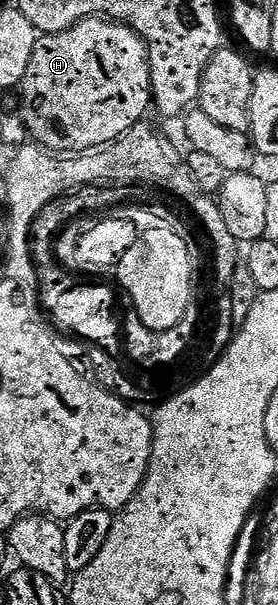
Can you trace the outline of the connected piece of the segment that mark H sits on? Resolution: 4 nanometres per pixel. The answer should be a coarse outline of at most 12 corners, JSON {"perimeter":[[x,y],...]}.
{"perimeter":[[107,17],[36,42],[19,86],[50,153],[102,149],[153,103],[147,46]]}

